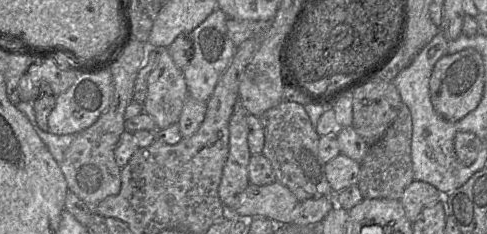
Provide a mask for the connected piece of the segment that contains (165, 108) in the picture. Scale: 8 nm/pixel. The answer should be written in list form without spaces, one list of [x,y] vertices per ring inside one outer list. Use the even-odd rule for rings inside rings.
[[[156,49],[159,49],[159,60],[148,77],[143,111],[154,120],[157,130],[162,130],[178,123],[189,94],[183,70],[175,65],[168,49]]]

